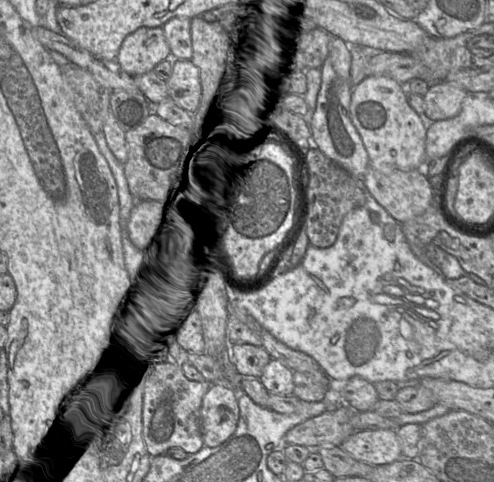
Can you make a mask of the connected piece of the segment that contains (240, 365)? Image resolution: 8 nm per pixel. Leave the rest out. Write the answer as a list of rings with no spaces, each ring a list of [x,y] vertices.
[[[231,344],[231,362],[241,378],[260,378],[263,369],[272,359],[262,346]]]

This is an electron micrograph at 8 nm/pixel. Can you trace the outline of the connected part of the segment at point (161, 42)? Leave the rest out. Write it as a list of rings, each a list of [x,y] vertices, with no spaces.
[[[140,27],[123,40],[116,61],[125,72],[136,76],[152,71],[170,53],[162,27]]]

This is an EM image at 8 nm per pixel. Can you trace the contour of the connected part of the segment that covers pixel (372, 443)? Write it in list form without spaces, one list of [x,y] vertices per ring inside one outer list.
[[[394,429],[358,431],[339,447],[355,460],[372,466],[390,464],[401,458],[400,442]]]

